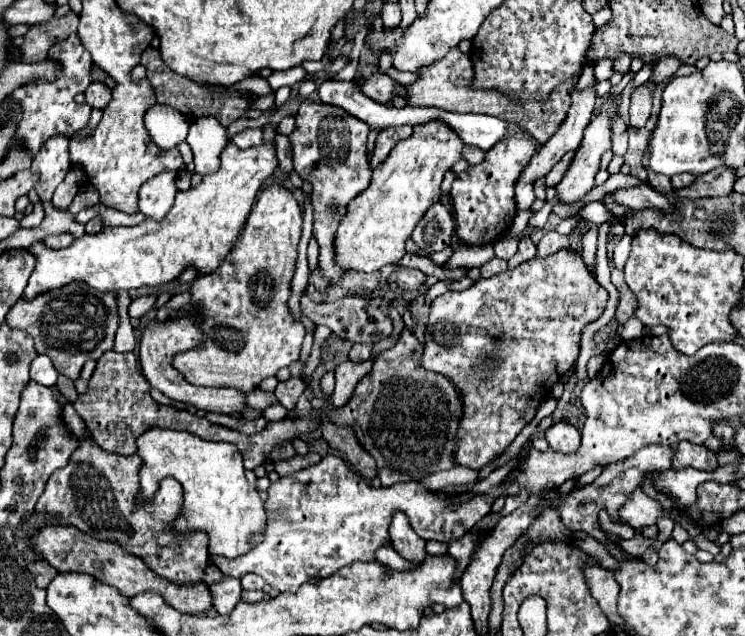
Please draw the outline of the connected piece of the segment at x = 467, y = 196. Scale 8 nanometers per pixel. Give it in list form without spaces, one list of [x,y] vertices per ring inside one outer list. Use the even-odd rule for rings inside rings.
[[[511,123],[511,139],[503,139],[503,143],[495,143],[491,151],[485,153],[485,161],[479,165],[469,167],[467,171],[459,173],[451,187],[451,201],[455,209],[455,221],[457,231],[455,237],[467,245],[479,245],[479,243],[493,243],[501,233],[505,233],[511,227],[511,221],[517,213],[515,205],[515,183],[529,163],[529,159],[537,153],[539,143],[535,137],[527,135],[527,131],[521,131],[521,127],[515,127]]]

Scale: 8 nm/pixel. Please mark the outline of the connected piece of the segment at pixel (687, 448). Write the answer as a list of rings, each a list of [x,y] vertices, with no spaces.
[[[679,443],[675,449],[675,459],[673,459],[675,469],[685,469],[685,467],[695,467],[695,469],[705,469],[705,471],[715,471],[717,467],[717,455],[705,449],[703,445],[693,445],[693,443]]]

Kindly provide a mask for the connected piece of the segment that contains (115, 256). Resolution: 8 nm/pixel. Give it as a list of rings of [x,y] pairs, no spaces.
[[[227,143],[219,159],[221,165],[215,173],[203,175],[197,187],[177,193],[171,211],[161,221],[145,219],[133,227],[103,227],[97,235],[83,235],[65,249],[51,249],[43,241],[23,247],[35,255],[35,269],[23,299],[35,299],[73,281],[87,283],[97,291],[115,293],[165,285],[187,267],[193,267],[199,275],[215,273],[237,241],[257,191],[278,165],[275,148],[269,144],[240,149],[235,143]]]

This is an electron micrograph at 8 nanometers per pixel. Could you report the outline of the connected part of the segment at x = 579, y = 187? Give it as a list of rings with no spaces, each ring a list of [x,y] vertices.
[[[609,99],[603,109],[601,109],[601,115],[597,115],[585,129],[585,135],[583,135],[583,141],[575,153],[575,159],[571,161],[563,181],[555,187],[557,189],[557,197],[561,199],[561,203],[575,203],[579,201],[581,197],[585,197],[591,189],[593,189],[593,183],[595,183],[595,175],[599,171],[599,159],[601,155],[611,149],[611,119],[619,115],[619,109],[617,109],[617,103],[613,99]]]

